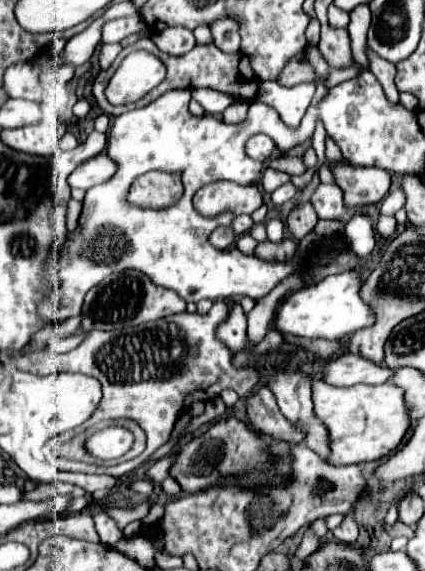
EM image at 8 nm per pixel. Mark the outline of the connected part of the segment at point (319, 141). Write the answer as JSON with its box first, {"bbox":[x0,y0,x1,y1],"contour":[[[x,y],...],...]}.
{"bbox":[312,121,327,170],"contour":[[[321,121],[317,122],[314,134],[312,136],[312,147],[318,157],[316,169],[319,170],[326,162],[325,156],[325,139],[327,133]]]}

